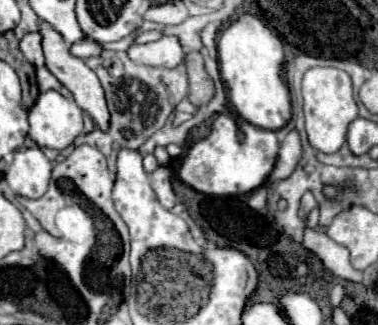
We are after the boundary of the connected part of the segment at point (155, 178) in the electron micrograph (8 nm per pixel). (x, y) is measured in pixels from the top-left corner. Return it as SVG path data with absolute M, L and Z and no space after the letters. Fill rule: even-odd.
M161 165L151 173L151 187L163 207L171 209L177 203L177 195L171 189L171 169L167 165Z

